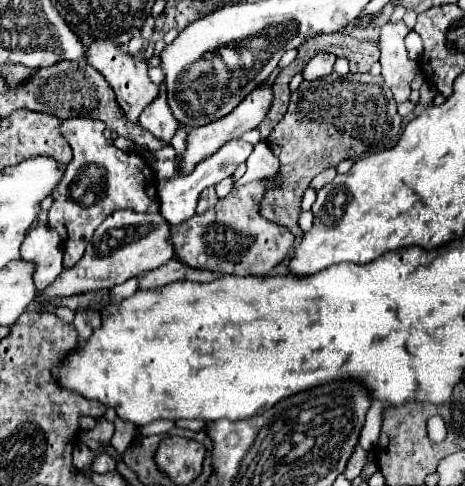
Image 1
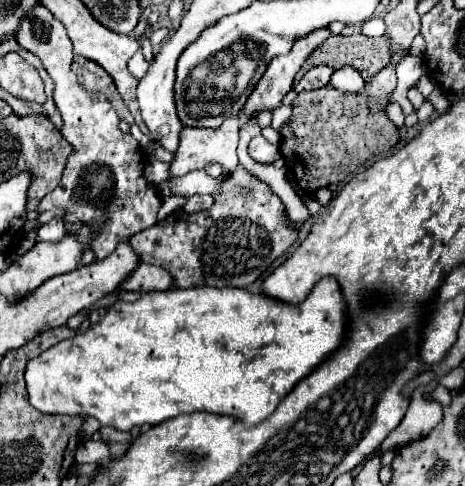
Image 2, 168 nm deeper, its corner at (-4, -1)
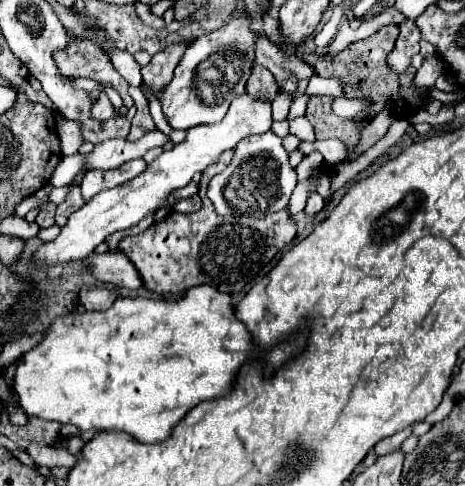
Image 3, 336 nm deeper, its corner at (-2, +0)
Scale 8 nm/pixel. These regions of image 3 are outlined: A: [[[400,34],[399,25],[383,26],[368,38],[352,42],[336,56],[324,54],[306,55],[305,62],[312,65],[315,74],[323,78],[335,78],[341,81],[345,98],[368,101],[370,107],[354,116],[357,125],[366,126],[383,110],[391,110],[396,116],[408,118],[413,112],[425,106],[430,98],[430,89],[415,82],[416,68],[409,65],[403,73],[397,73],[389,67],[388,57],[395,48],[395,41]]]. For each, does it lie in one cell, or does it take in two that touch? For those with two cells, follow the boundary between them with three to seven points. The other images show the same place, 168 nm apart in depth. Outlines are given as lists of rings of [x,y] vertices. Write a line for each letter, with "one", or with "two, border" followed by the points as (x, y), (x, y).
A: one

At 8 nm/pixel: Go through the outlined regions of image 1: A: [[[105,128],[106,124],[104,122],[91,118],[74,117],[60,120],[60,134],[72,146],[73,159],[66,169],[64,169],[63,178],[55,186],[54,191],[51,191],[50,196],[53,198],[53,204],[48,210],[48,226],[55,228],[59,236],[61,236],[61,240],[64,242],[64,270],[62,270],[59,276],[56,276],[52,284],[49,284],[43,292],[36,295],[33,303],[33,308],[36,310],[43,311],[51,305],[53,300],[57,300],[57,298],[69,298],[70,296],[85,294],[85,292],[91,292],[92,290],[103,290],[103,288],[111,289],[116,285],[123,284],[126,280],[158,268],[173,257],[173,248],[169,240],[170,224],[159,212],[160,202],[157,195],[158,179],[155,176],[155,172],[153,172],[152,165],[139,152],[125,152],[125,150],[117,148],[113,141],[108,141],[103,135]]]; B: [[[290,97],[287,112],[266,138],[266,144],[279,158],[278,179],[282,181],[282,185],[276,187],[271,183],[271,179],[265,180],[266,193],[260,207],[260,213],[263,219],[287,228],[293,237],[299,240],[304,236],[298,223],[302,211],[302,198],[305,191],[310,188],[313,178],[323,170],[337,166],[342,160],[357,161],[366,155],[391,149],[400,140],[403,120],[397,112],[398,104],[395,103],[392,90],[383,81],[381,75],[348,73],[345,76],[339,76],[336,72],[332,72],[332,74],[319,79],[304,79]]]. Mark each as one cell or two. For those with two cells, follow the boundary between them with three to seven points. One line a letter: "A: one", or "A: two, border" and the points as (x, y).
A: two, border (158, 211), (137, 212), (130, 208), (113, 211), (94, 230), (80, 260), (64, 269)
B: one

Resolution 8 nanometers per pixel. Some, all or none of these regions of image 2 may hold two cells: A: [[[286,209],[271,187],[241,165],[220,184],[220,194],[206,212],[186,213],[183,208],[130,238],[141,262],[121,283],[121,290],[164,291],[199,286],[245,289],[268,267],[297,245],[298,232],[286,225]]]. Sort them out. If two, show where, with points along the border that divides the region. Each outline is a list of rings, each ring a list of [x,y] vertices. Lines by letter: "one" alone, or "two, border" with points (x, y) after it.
A: two, border (142, 263), (146, 262), (162, 266), (172, 277), (175, 287)

